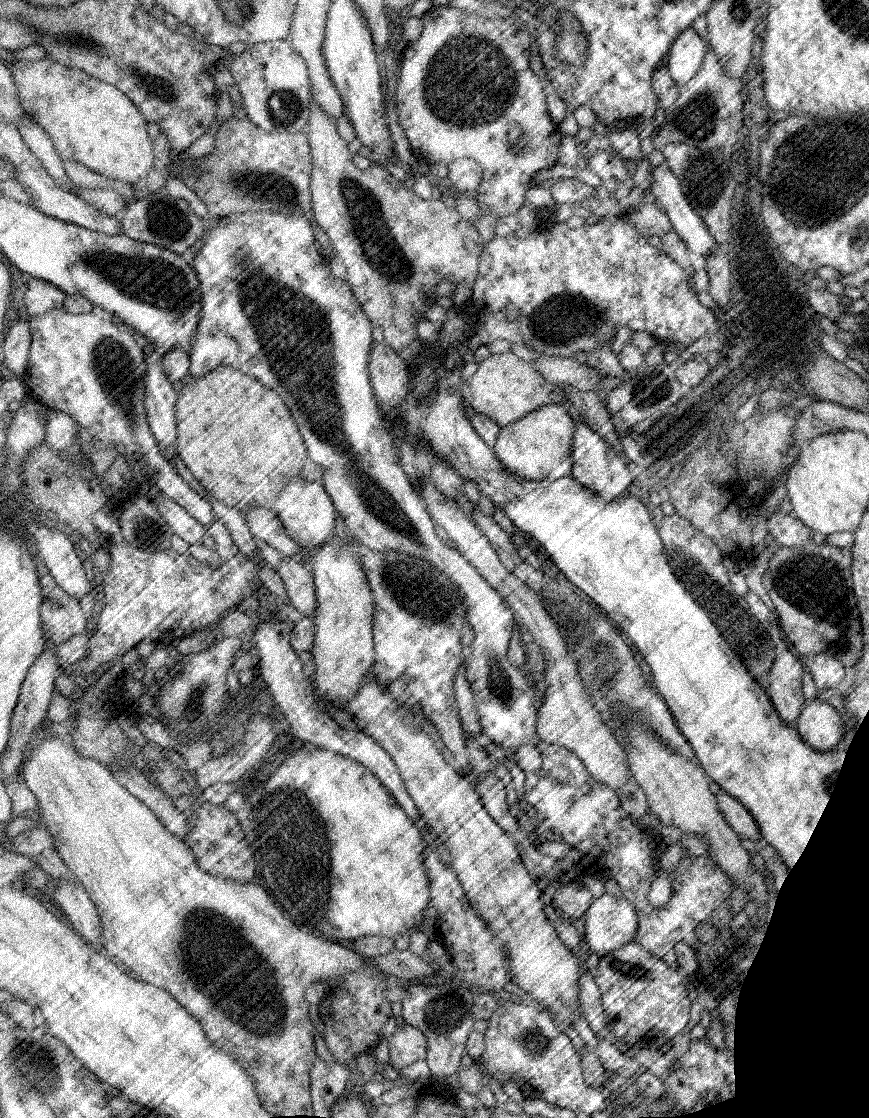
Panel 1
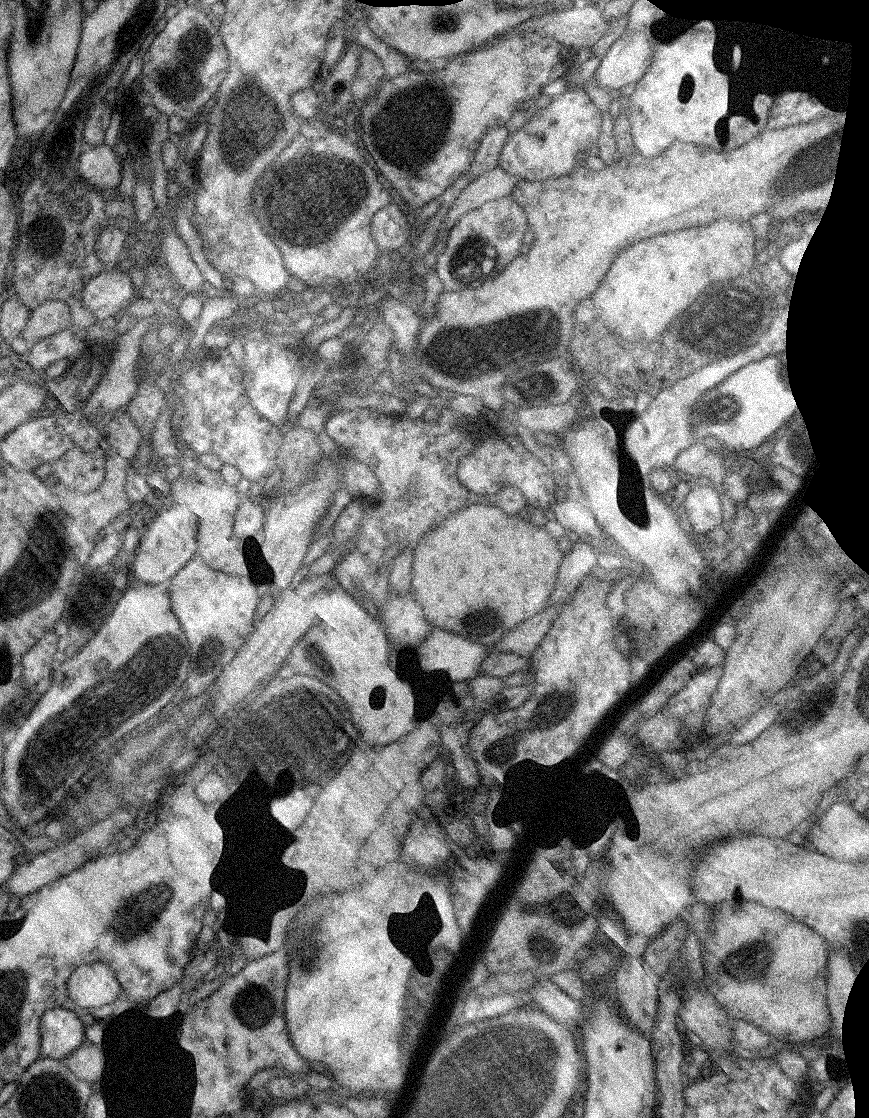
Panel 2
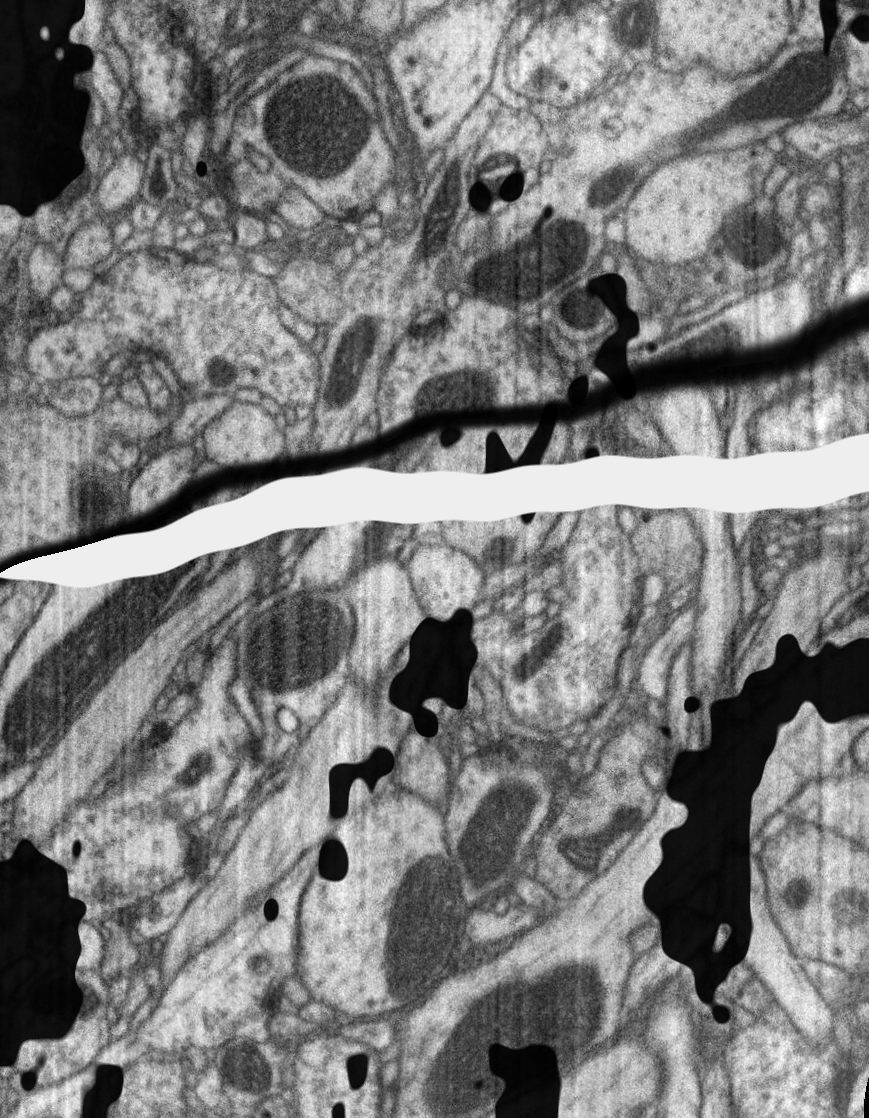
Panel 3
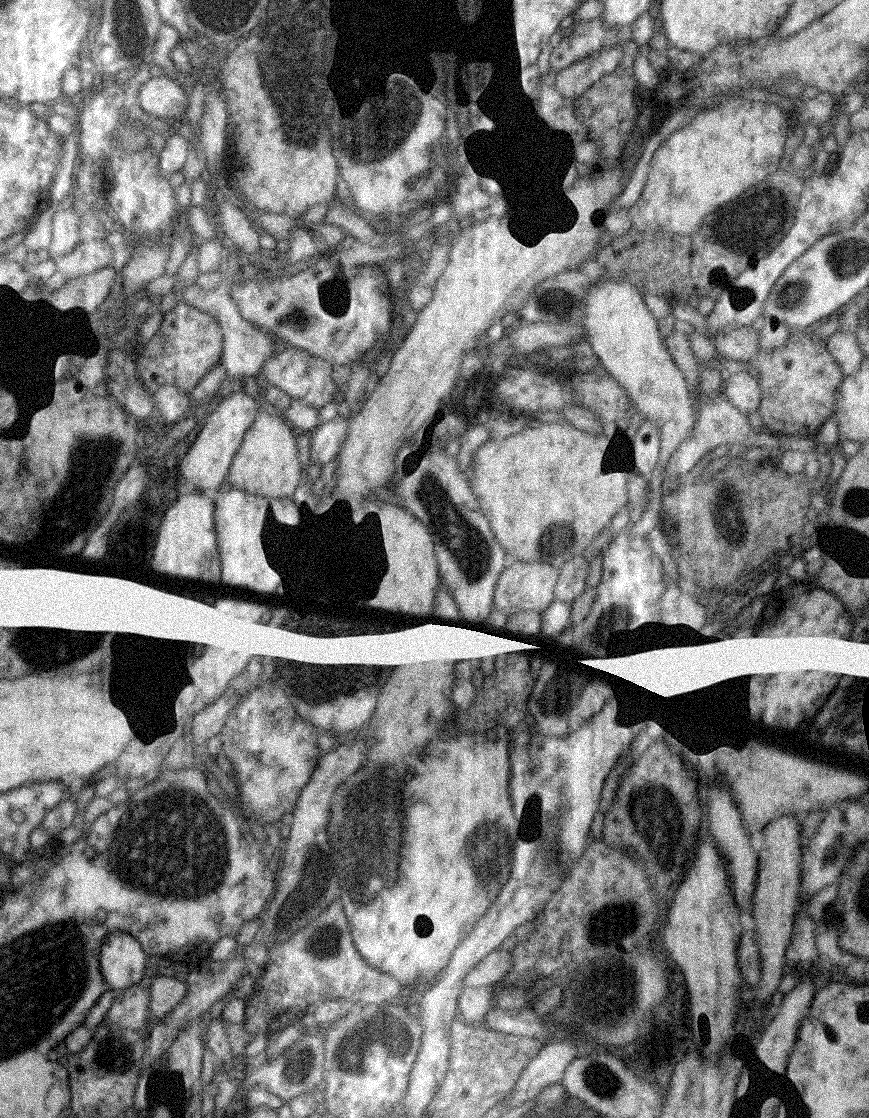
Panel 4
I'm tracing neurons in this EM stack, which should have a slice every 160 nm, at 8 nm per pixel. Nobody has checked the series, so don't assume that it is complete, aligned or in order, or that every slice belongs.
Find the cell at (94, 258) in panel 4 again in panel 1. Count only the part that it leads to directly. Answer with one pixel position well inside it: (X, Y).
(648, 221)

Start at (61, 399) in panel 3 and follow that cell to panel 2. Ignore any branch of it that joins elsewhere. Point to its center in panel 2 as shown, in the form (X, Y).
(82, 472)

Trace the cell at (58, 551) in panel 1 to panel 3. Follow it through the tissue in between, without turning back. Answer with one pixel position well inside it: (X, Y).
(655, 668)

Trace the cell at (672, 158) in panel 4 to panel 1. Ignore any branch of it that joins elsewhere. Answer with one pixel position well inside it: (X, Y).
(91, 122)

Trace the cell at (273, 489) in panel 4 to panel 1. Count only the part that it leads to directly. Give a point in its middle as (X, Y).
(504, 388)

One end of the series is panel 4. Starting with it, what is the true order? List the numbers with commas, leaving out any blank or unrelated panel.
4, 2, 3, 1

